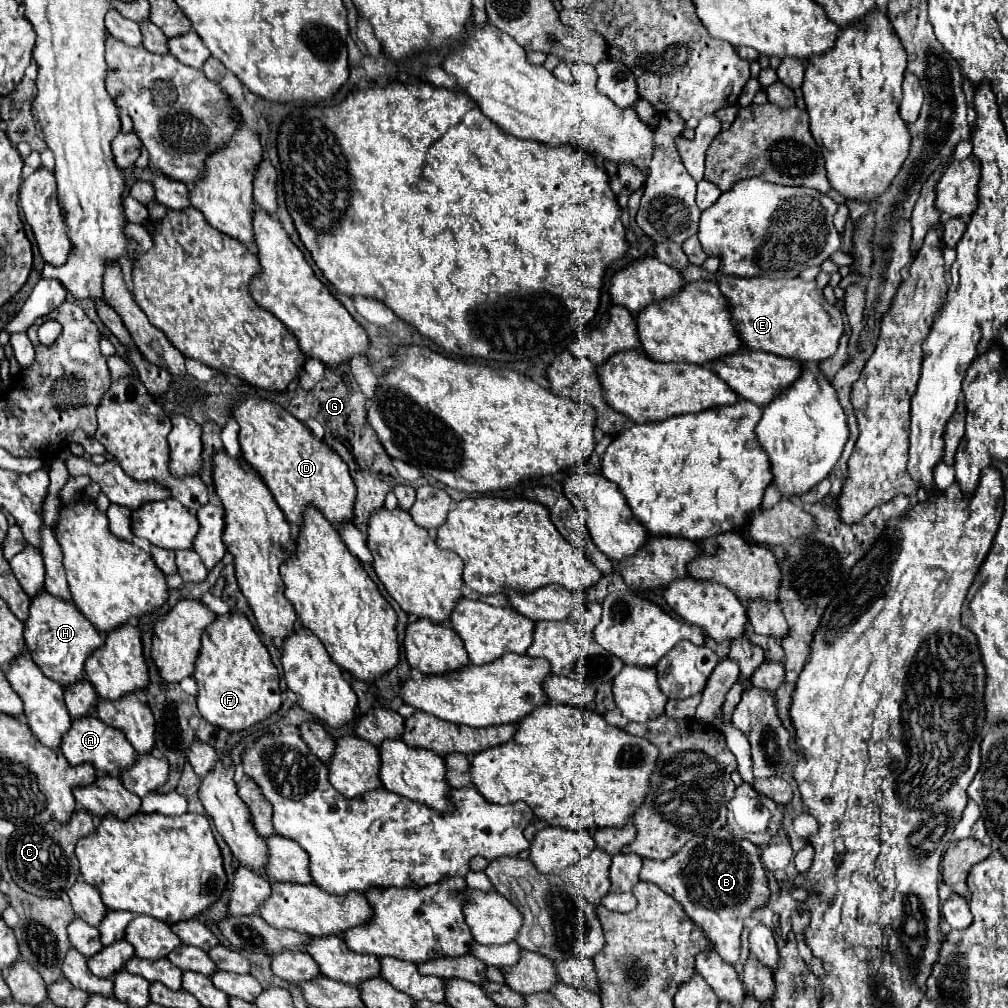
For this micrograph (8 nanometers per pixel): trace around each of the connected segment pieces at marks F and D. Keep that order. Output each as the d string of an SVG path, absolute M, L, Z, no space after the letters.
M244 614L218 616L204 634L196 660L194 678L198 682L198 710L206 722L228 732L242 732L280 710L278 670L252 624Z
M254 396L240 400L240 404L234 408L234 418L240 424L242 458L262 476L262 482L272 492L288 522L302 528L308 506L322 512L334 526L354 522L356 486L348 466L332 448L316 440L298 418L294 418L282 406Z

